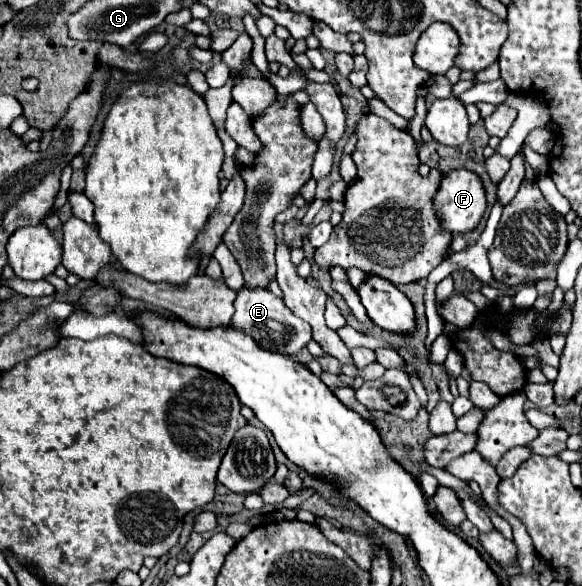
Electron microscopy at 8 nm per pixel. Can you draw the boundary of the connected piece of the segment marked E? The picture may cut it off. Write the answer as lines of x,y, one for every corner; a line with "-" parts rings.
242,287
242,291
238,293
238,297
234,301
234,307
236,307
236,313
232,317
232,327
250,335
264,349
280,351
288,357
294,357
300,349
306,347
308,341
312,341
312,329
308,327
308,323
304,323
304,319
292,315
292,311
288,311
284,301
278,299
276,295
272,295
268,289
250,291
250,289

